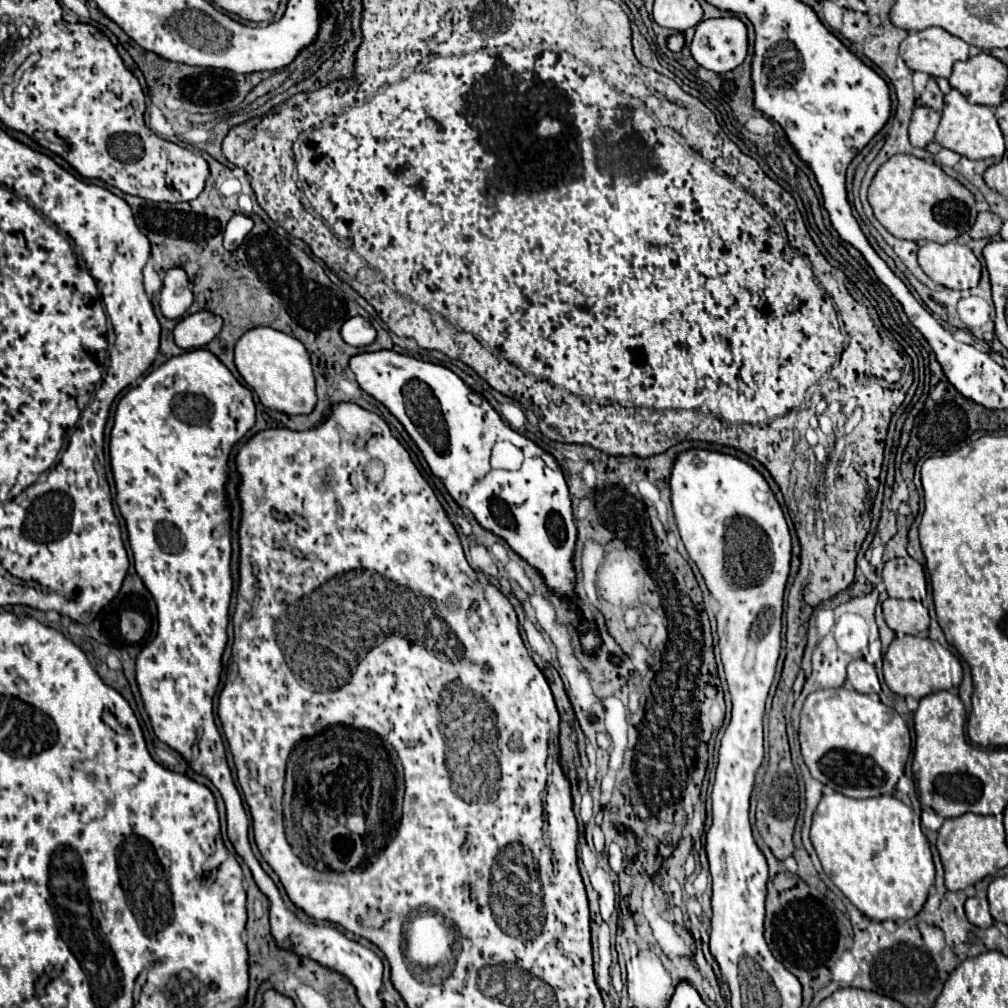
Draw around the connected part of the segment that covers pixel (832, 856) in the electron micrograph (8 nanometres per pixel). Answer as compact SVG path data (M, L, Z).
M840 793L824 795L814 813L810 839L816 847L824 871L840 887L840 891L872 921L912 919L926 903L928 889L934 883L934 861L930 843L921 830L920 813L916 795L910 806L890 795L882 795L876 799L850 799Z

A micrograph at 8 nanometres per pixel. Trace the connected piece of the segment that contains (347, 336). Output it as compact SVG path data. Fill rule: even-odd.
M350 317L350 319L344 321L344 327L340 329L340 335L348 345L362 347L362 345L368 345L376 339L376 329L364 317Z

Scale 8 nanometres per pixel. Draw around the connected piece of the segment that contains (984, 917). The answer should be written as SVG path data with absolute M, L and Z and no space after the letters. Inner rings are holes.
M972 897L966 901L966 917L972 925L976 927L992 927L994 925L994 919L988 911L988 899L980 899L980 897Z

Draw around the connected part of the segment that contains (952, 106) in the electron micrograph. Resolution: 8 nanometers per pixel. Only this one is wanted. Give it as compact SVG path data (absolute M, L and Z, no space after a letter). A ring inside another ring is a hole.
M952 89L948 95L944 95L944 109L942 109L942 119L936 129L934 137L942 147L960 153L968 159L1002 159L1004 155L1004 137L998 127L998 121L992 113L990 107L984 105L972 105L964 99L964 95L956 89Z

